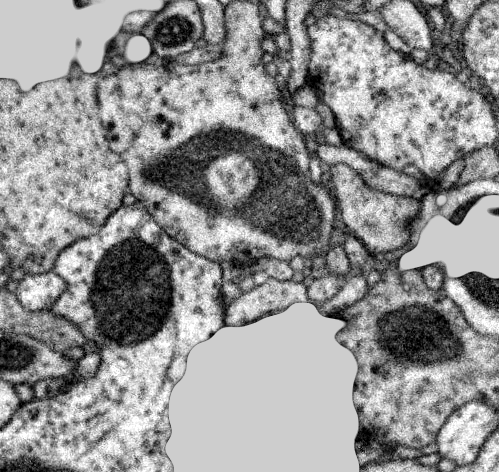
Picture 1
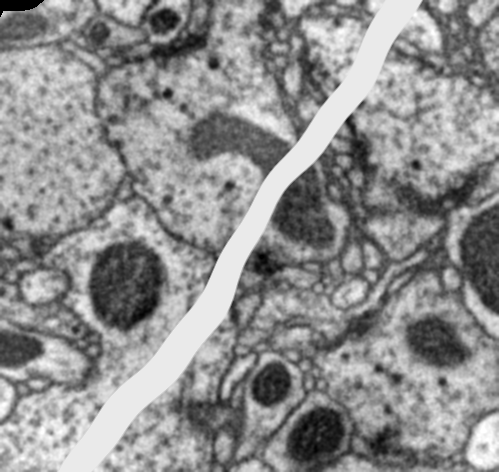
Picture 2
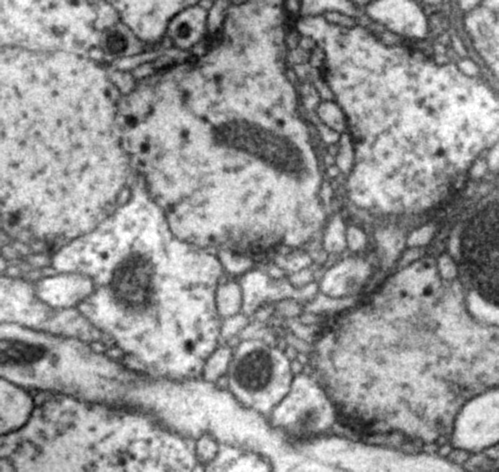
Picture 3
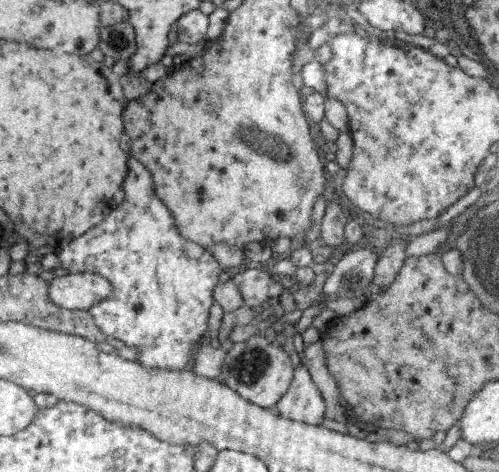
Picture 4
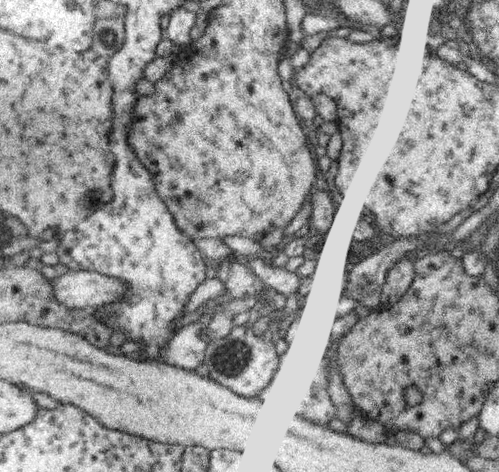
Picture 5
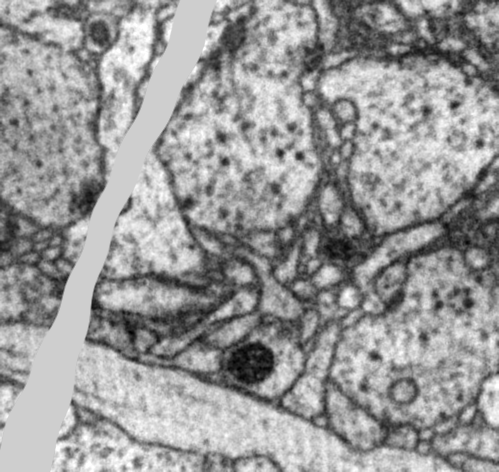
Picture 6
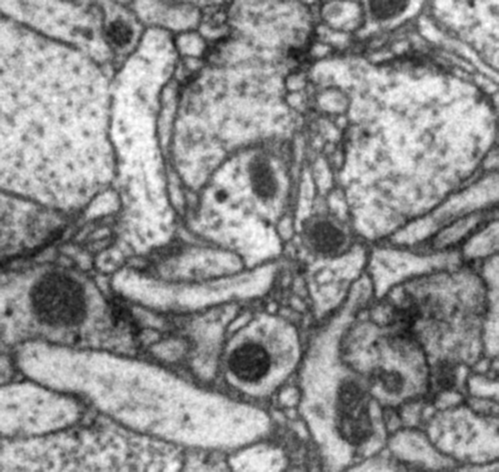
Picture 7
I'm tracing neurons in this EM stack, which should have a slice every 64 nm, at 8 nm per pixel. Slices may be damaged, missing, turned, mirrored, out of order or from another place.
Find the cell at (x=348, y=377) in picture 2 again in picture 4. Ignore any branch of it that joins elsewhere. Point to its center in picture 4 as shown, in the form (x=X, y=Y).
(x=411, y=360)

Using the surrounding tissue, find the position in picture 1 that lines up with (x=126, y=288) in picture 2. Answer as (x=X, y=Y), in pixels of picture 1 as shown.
(x=133, y=293)

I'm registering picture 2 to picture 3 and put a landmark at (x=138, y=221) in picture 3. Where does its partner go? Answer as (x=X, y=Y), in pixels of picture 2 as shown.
(x=134, y=218)

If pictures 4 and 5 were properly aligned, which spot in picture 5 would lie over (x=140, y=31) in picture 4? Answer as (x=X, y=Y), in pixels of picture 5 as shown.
(x=130, y=28)

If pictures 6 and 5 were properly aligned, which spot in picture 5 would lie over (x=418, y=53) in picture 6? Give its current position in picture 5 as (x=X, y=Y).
(x=389, y=44)

